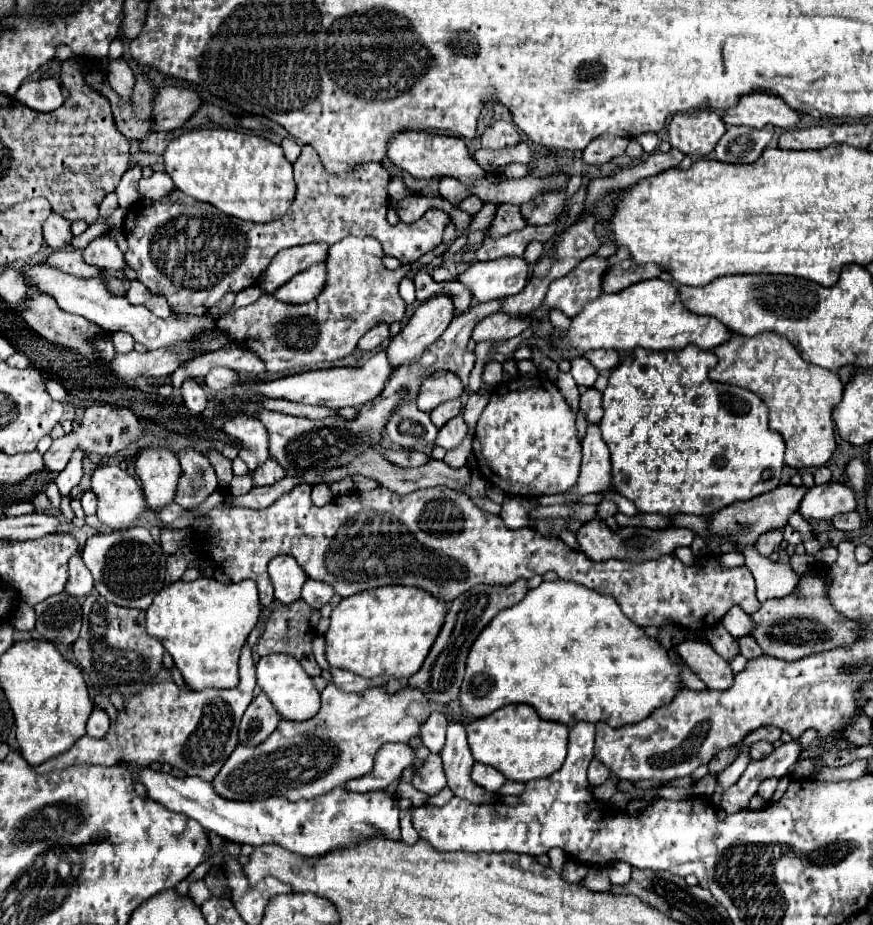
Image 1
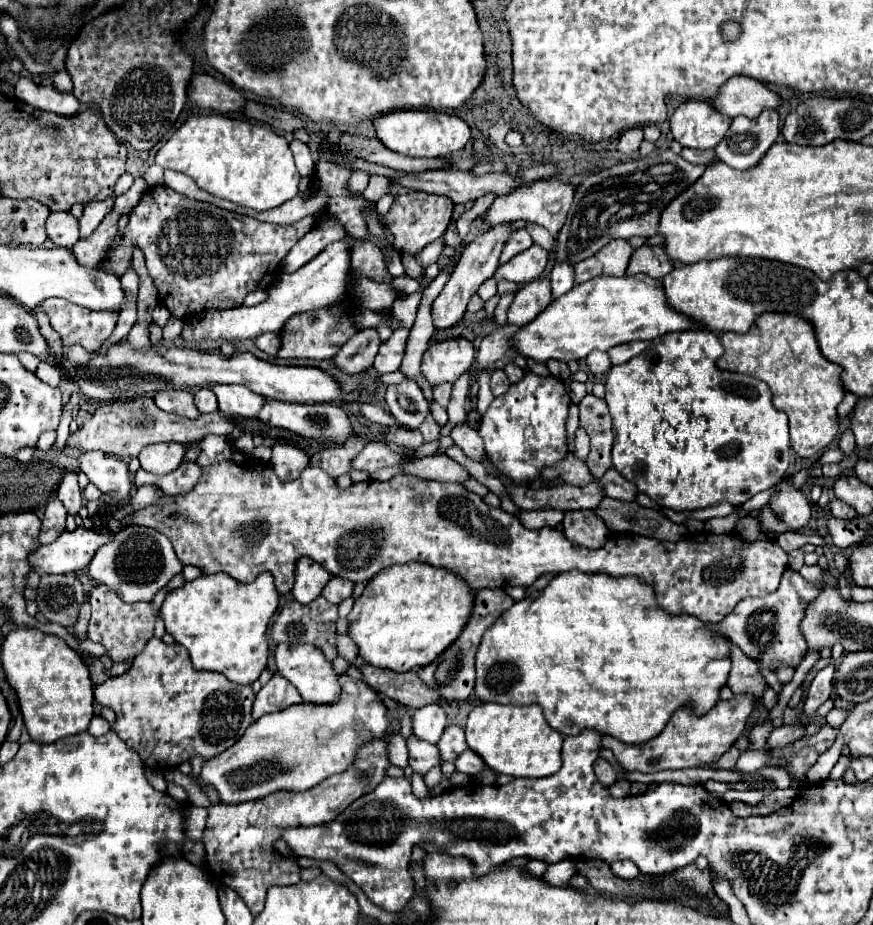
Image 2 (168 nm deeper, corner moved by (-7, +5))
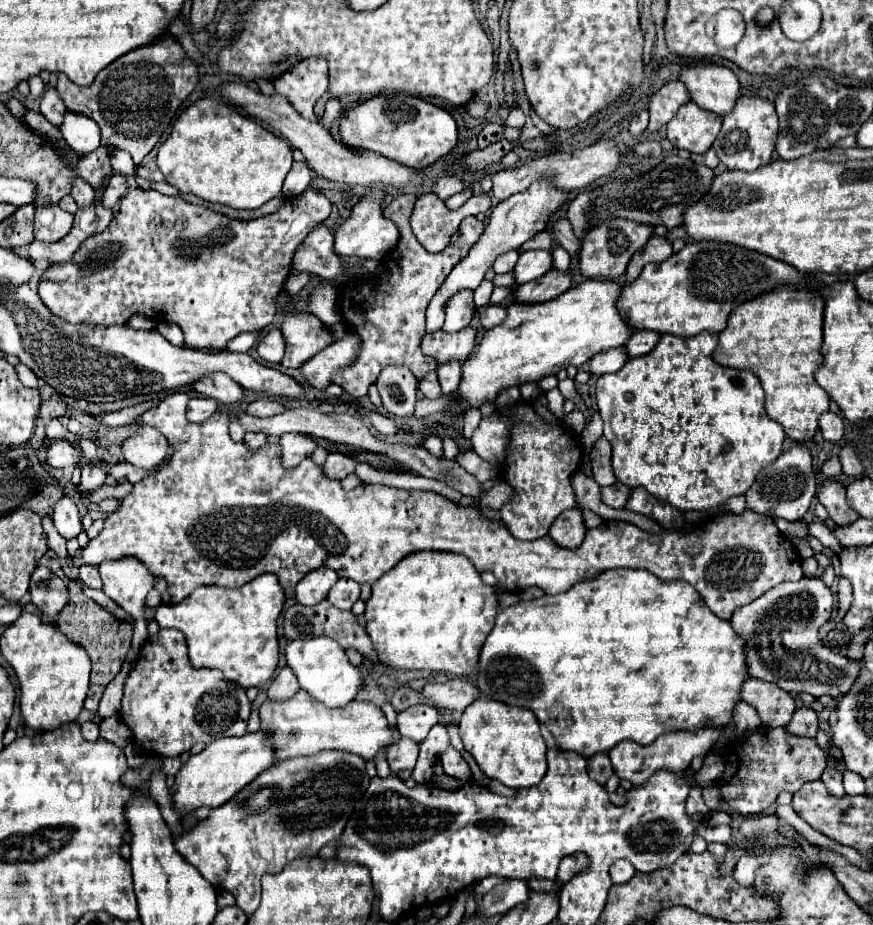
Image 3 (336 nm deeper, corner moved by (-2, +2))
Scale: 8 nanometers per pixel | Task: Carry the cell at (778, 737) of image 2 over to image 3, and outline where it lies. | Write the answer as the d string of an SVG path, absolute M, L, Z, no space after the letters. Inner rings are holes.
M799 708L791 722L785 726L787 732L795 734L795 736L807 736L807 738L815 738L817 730L819 730L819 720L817 720L817 712L813 708Z

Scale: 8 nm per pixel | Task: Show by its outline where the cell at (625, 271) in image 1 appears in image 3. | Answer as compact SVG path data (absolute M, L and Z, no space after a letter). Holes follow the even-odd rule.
M651 236L649 242L645 244L645 248L641 252L635 252L635 256L631 258L629 266L627 266L627 280L635 280L639 276L639 272L643 270L645 264L649 262L663 262L673 254L671 242L663 236Z

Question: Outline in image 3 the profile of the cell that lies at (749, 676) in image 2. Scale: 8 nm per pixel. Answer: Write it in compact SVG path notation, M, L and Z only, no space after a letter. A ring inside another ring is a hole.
M749 678L743 684L741 698L757 708L765 728L785 726L797 710L797 702L789 692L781 690L777 684L763 682L757 678Z

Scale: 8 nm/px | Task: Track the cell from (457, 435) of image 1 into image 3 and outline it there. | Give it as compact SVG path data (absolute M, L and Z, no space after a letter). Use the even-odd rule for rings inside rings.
M449 360L447 364L439 364L437 376L439 376L439 384L443 388L443 394L451 394L459 386L459 380L461 380L461 362Z

